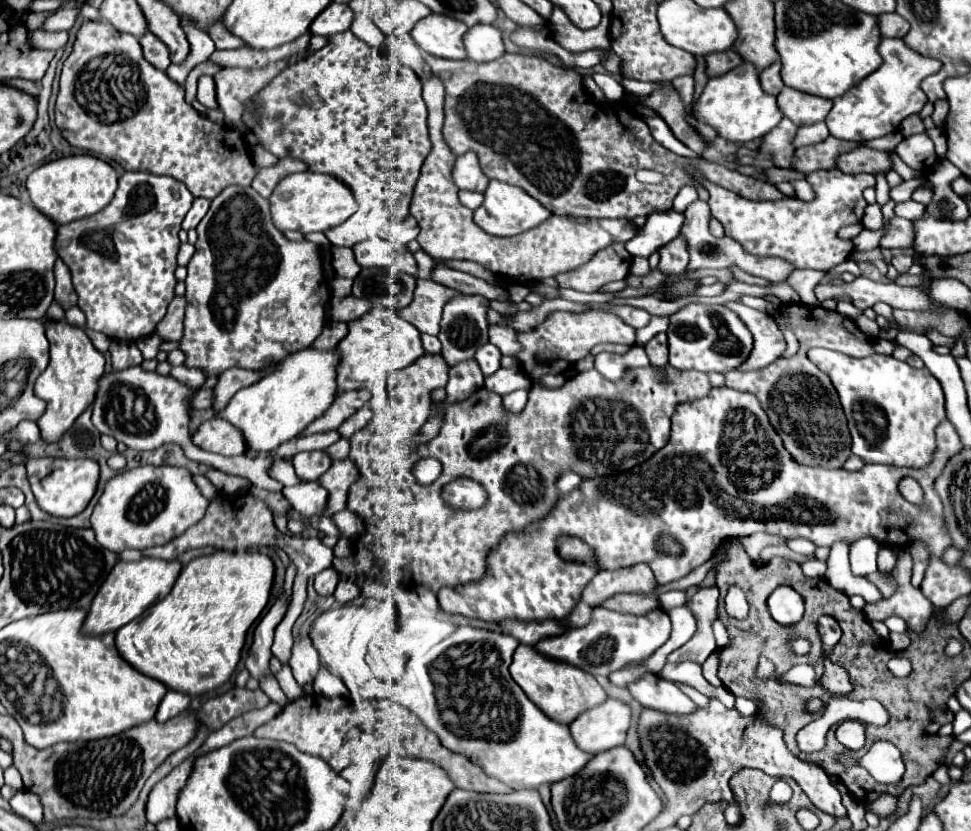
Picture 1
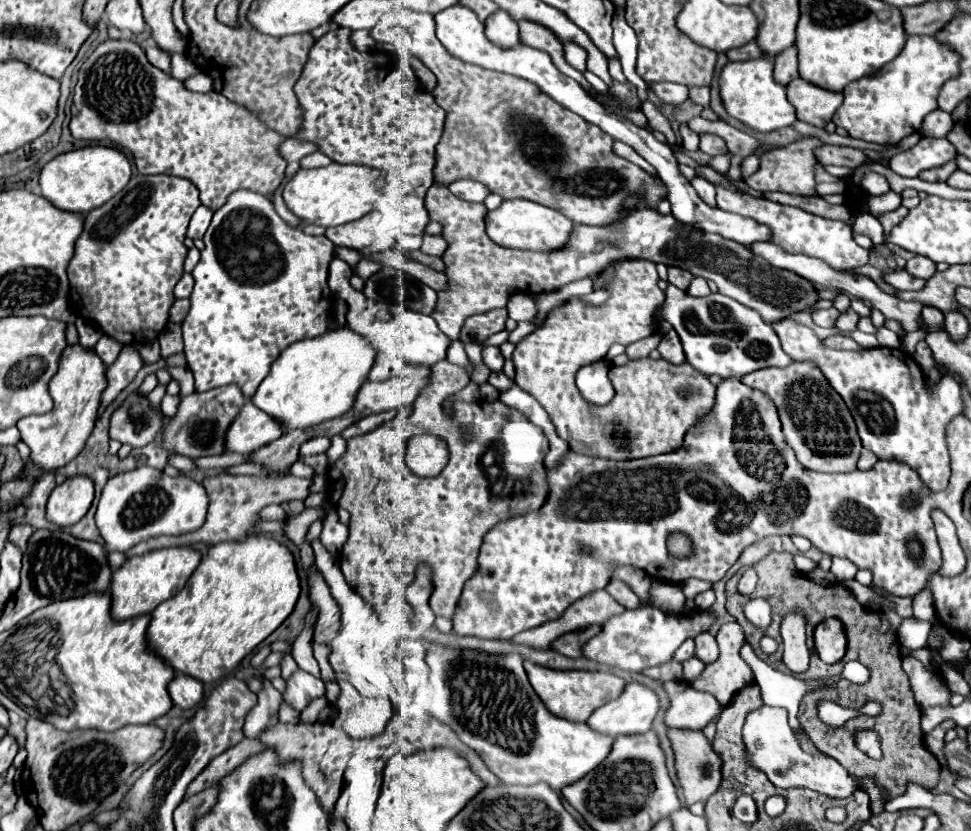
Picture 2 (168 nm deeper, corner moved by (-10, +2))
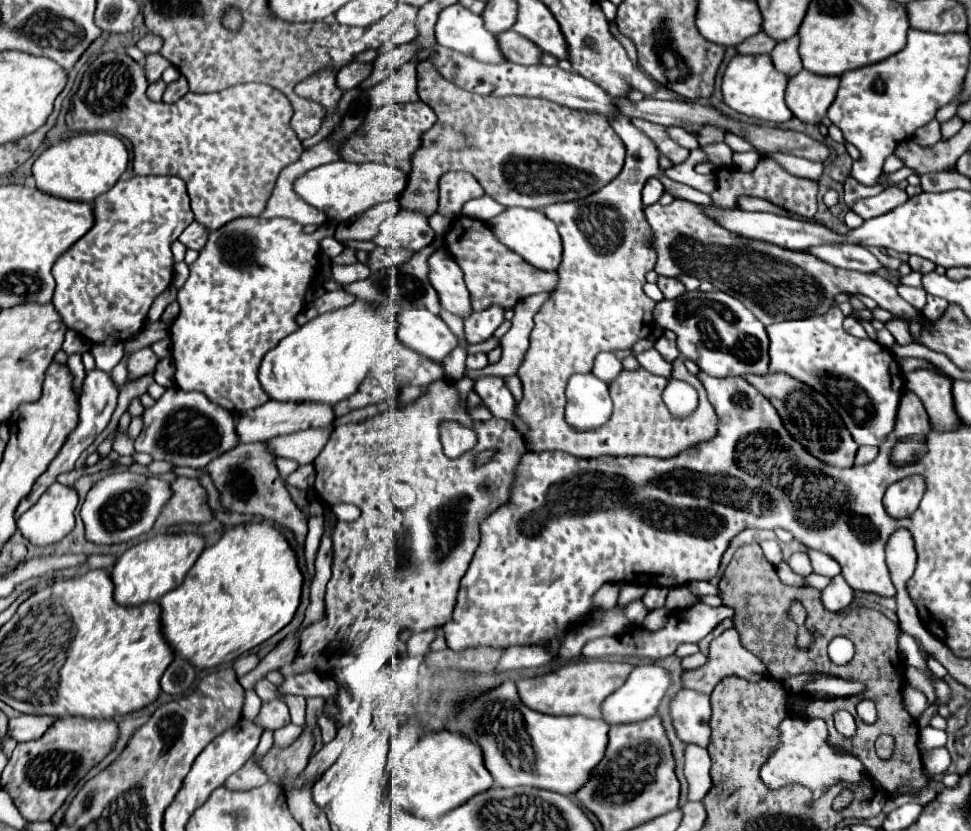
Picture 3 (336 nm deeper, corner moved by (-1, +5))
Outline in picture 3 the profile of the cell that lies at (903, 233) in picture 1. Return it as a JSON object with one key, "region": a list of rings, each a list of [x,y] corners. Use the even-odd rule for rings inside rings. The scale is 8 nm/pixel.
{"region":[[[889,186],[887,190],[883,190],[881,194],[873,196],[873,198],[863,198],[863,200],[857,200],[851,210],[855,214],[859,214],[863,220],[867,218],[875,218],[875,216],[881,216],[885,212],[891,212],[893,208],[901,206],[907,202],[907,192],[901,190],[899,186]]]}

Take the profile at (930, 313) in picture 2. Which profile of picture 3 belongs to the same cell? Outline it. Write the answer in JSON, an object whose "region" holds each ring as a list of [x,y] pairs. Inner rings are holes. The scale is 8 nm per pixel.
{"region":[[[899,284],[897,286],[897,292],[903,300],[907,300],[911,306],[915,306],[917,310],[923,310],[925,306],[925,296],[927,292],[923,288],[911,288],[911,286],[905,286],[905,284]]]}

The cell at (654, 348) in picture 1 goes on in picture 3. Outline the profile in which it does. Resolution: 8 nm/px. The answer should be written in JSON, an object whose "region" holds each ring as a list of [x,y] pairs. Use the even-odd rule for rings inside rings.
{"region":[[[665,330],[665,334],[655,342],[655,350],[667,360],[673,362],[679,358],[679,348],[677,348],[677,336],[671,330]]]}

